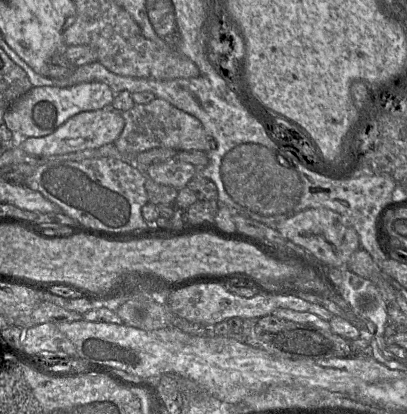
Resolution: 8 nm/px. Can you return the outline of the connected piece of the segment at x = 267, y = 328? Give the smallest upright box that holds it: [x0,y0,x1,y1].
[241,315,351,360]

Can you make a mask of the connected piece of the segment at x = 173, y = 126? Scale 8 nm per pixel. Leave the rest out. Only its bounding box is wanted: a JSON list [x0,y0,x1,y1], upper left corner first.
[114,97,216,156]

